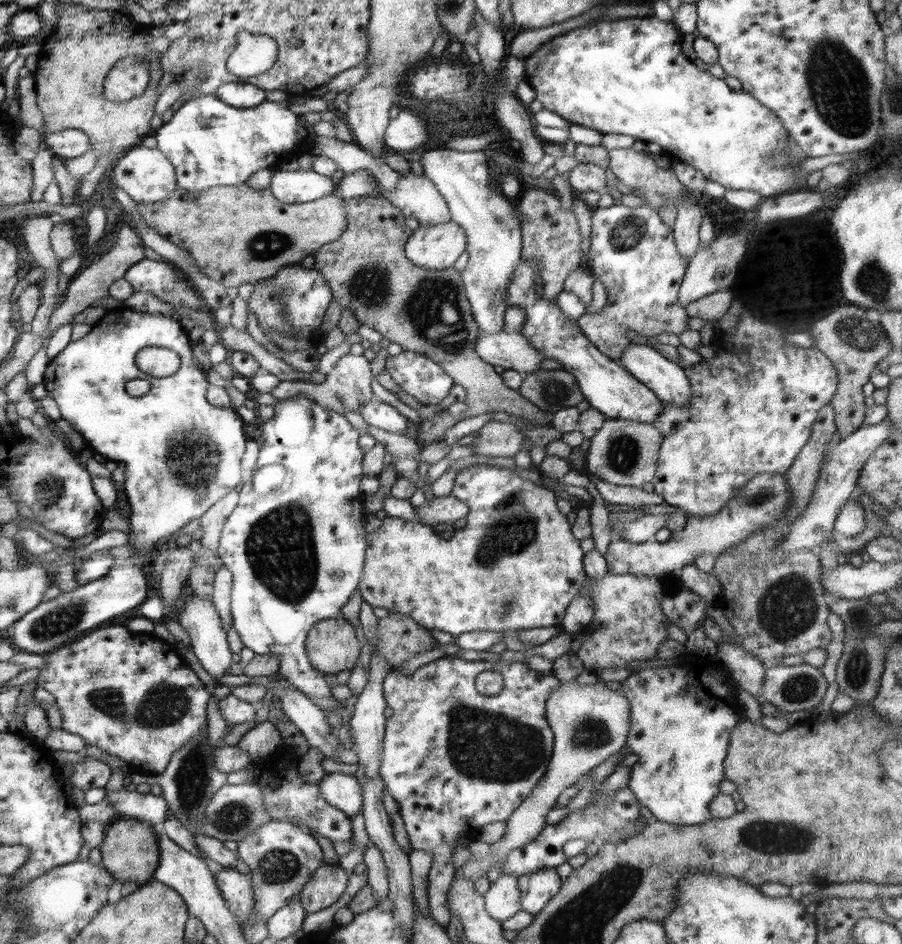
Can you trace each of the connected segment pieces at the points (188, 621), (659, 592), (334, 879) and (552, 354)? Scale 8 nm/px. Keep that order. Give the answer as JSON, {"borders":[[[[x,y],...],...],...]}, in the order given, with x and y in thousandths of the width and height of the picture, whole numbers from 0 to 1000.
{"borders":[[[[215,629],[213,635],[206,637],[198,644],[197,659],[204,664],[204,667],[211,673],[213,686],[217,697],[224,703],[226,710],[239,718],[251,716],[255,713],[255,703],[257,703],[257,693],[254,680],[252,679],[252,669],[246,665],[246,657],[238,645],[238,641],[229,633],[222,633]]],[[[672,607],[664,613],[650,613],[649,618],[641,630],[653,629],[655,638],[657,638],[659,653],[653,657],[649,663],[649,679],[636,691],[637,694],[651,707],[659,708],[690,708],[694,707],[696,701],[701,699],[720,699],[732,691],[736,679],[742,676],[742,655],[733,645],[733,633],[739,629],[734,620],[734,612],[722,610],[705,610],[704,608],[690,607]]],[[[358,916],[331,947],[331,953],[340,967],[353,966],[375,956],[384,943],[387,926],[377,917]]],[[[578,274],[561,306],[561,314],[563,314],[561,318],[565,326],[575,325],[583,332],[582,343],[576,354],[585,359],[604,379],[621,382],[624,386],[623,391],[639,399],[643,414],[654,432],[664,434],[674,443],[704,445],[704,447],[724,450],[733,440],[734,424],[731,424],[721,411],[703,400],[686,382],[667,375],[643,351],[641,341],[621,329],[616,316],[601,317],[601,313],[594,310],[592,297],[596,297],[596,290],[599,290],[599,283],[594,276]]]]}

